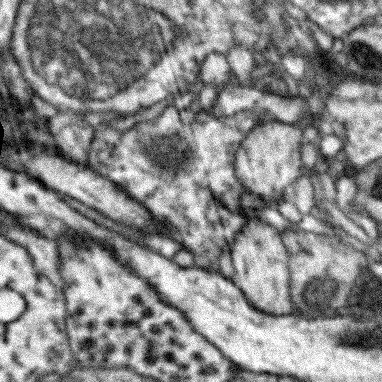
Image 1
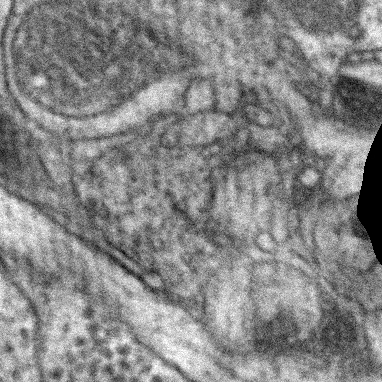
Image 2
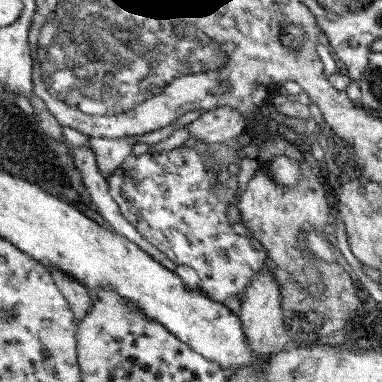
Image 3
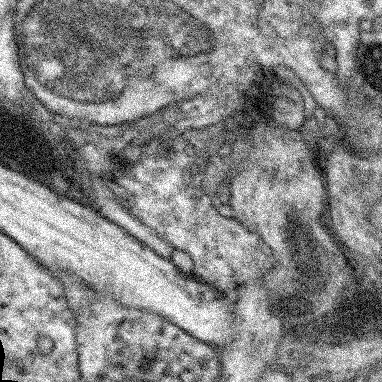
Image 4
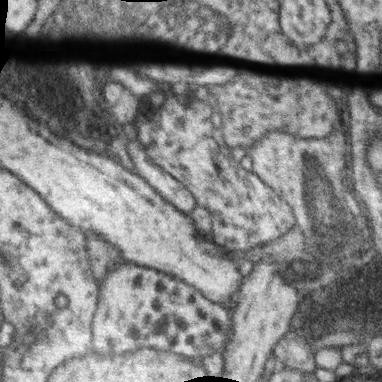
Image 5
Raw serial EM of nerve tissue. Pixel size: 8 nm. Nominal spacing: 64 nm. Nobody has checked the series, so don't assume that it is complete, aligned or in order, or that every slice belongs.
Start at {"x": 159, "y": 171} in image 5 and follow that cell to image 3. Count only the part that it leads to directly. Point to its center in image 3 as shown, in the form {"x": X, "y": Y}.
{"x": 86, "y": 159}

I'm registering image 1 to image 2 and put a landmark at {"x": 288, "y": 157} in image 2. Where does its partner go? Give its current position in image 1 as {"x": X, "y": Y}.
{"x": 308, "y": 126}

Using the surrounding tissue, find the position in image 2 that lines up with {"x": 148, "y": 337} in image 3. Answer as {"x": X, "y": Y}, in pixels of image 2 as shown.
{"x": 111, "y": 341}

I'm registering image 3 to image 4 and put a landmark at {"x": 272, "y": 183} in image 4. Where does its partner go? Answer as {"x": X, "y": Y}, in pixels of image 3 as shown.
{"x": 280, "y": 202}

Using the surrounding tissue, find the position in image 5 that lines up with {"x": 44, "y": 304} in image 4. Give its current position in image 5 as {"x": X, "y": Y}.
{"x": 62, "y": 256}

